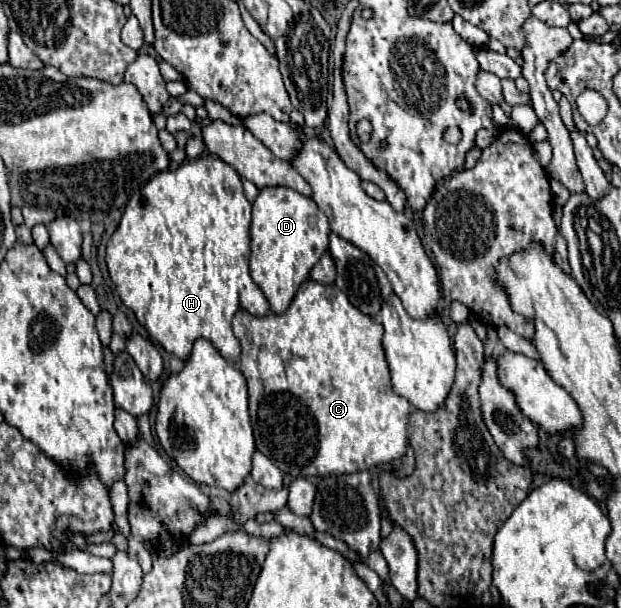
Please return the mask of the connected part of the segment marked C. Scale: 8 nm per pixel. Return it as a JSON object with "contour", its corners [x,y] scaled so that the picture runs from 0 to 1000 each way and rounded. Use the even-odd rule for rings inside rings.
{"contour":[[[491,461],[456,516],[424,523],[385,510],[375,520],[375,549],[388,563],[388,612],[401,632],[401,681],[414,740],[456,780],[501,786],[527,780],[568,780],[597,766],[646,757],[655,737],[655,688],[662,664],[639,651],[614,569],[617,539],[578,513],[559,487],[530,467]]]}

